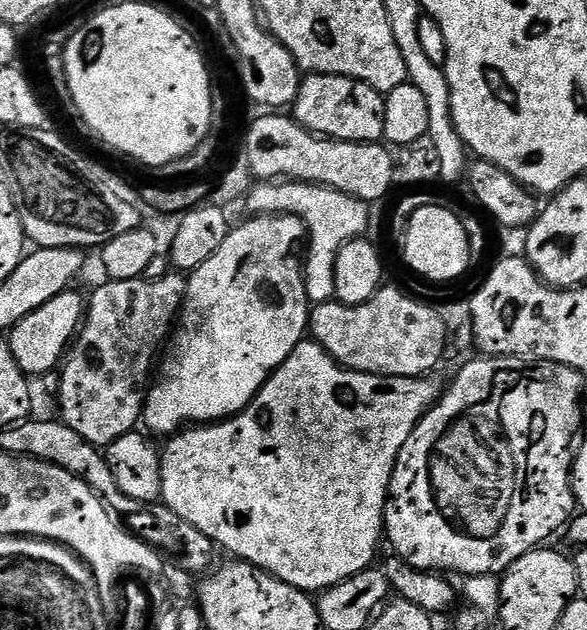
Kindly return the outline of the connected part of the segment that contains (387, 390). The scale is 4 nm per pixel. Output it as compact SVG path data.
M305 339L301 341L294 352L276 368L275 373L269 377L268 382L260 388L256 398L253 399L241 413L236 414L234 417L226 417L223 421L193 424L191 427L185 427L181 429L179 433L167 438L168 446L163 446L160 455L160 466L162 467L162 491L160 492L160 496L163 504L168 504L169 507L177 513L173 514L175 514L185 526L202 531L202 535L206 535L213 543L219 546L219 548L221 545L221 547L228 552L228 555L242 561L249 561L252 565L257 565L260 569L264 569L268 573L271 573L272 576L276 577L279 581L290 583L295 589L303 589L305 591L313 591L312 589L316 589L315 591L323 591L329 589L331 585L342 583L346 579L358 575L363 569L369 568L369 566L375 562L372 560L375 559L376 552L380 549L380 541L382 545L382 538L384 537L384 508L388 502L388 488L392 482L392 472L396 469L398 455L402 451L406 439L410 439L414 427L426 414L428 414L429 409L440 400L440 394L442 392L441 386L436 386L435 383L431 381L432 379L433 378L428 375L422 377L379 377L378 375L370 375L369 373L359 373L353 369L345 369L344 366L339 365L339 363L335 361L317 341Z

